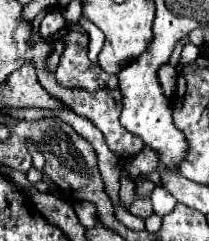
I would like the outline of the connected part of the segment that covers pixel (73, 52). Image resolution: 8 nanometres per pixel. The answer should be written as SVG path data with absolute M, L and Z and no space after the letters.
M69 32L63 38L63 44L65 44L65 50L55 70L57 82L69 88L85 88L89 92L105 88L109 74L105 74L99 68L99 64L87 58L89 36L81 32Z

